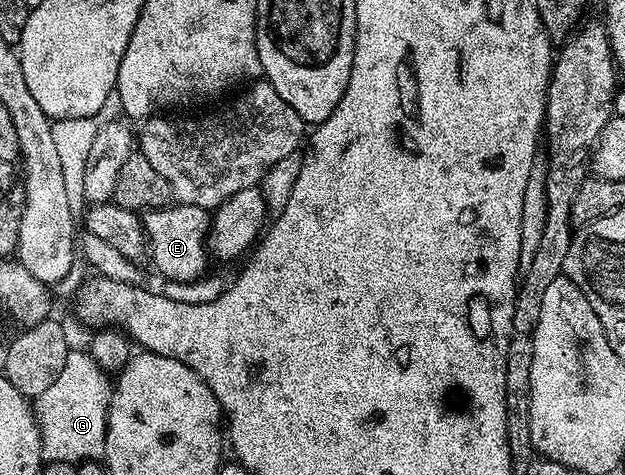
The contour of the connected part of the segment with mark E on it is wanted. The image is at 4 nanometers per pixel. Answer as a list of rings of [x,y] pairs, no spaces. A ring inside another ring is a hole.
[[[169,204],[163,210],[143,211],[144,236],[148,240],[147,253],[161,274],[170,282],[189,282],[203,278],[209,269],[210,255],[206,249],[208,230],[212,227],[212,214],[197,206]]]

